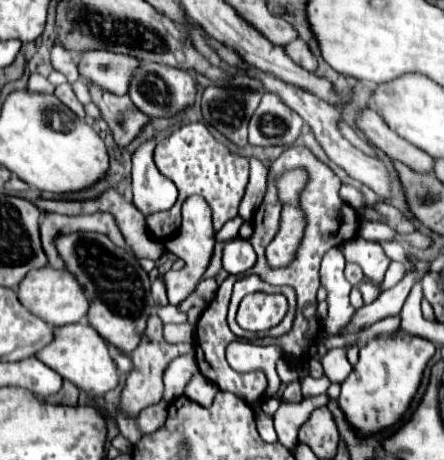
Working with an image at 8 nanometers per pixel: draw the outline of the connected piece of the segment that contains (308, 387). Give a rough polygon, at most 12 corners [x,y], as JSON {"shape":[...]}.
{"shape":[[302,377],[304,397],[326,393],[330,381],[326,377]]}

